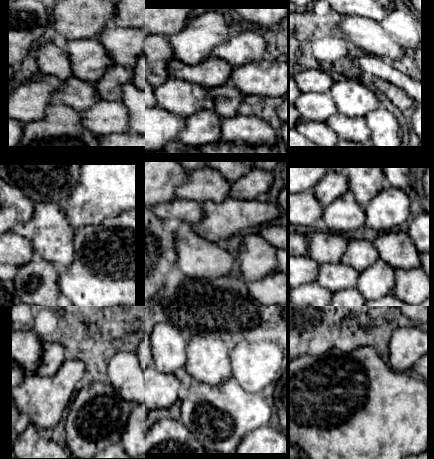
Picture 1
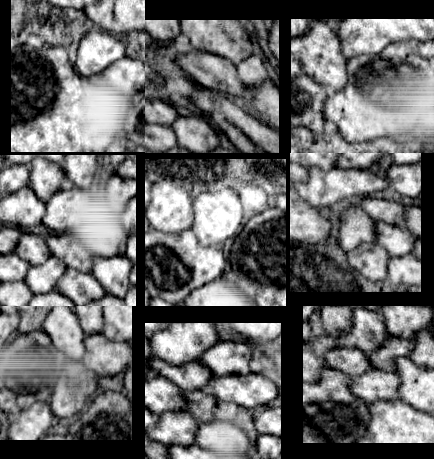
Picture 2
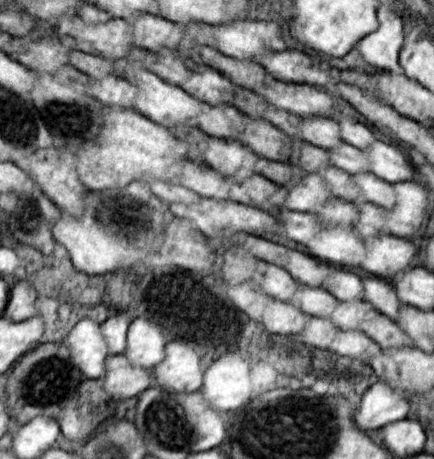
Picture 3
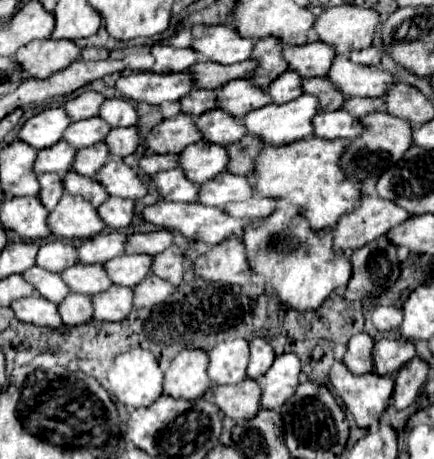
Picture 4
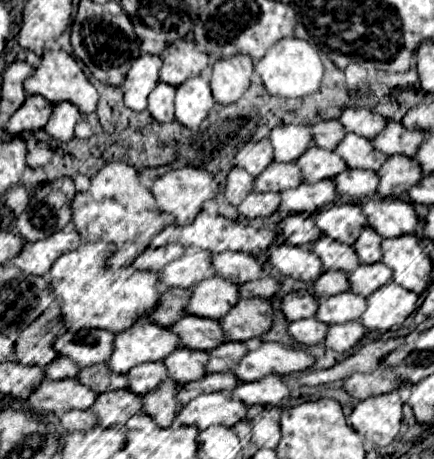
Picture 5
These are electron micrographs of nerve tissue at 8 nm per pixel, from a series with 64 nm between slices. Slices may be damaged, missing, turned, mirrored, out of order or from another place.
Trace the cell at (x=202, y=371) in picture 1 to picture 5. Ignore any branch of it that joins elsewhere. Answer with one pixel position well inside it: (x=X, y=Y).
(x=231, y=77)

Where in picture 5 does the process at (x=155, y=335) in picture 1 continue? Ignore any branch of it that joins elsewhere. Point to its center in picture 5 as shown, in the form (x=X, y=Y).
(x=195, y=98)

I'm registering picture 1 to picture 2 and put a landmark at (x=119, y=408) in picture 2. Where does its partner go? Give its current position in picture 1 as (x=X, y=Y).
(x=180, y=436)

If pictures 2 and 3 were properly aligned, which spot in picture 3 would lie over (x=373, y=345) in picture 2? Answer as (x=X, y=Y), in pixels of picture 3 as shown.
(x=129, y=57)

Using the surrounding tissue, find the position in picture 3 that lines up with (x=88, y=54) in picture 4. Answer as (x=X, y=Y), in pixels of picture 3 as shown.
(x=360, y=79)

